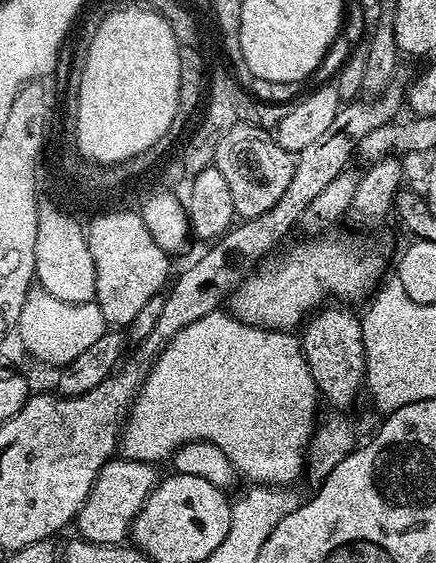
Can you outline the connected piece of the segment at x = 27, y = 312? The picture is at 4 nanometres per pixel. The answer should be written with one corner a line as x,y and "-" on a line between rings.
36,288
27,294
25,307
21,307
17,334
23,340
24,347
37,360
44,361
47,365
67,367
108,329
107,320
101,315
101,307
94,301
65,303
44,289

